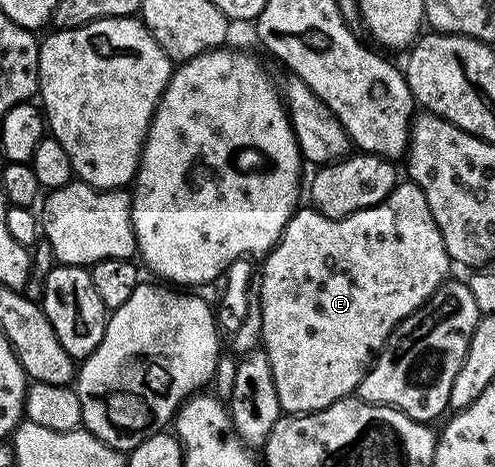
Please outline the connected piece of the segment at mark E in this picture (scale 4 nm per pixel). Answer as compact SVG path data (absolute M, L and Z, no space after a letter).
M412 181L398 182L393 192L379 205L368 207L362 211L351 213L342 219L329 219L320 215L312 206L305 205L294 211L293 216L287 221L283 233L275 246L269 248L264 256L265 264L259 268L262 277L262 331L261 343L263 350L271 361L271 373L275 377L275 393L279 393L279 405L285 413L304 413L307 411L321 411L331 405L336 399L350 398L356 392L359 384L377 352L384 347L387 337L392 331L407 318L412 311L419 309L435 293L440 283L450 278L451 260L447 249L443 245L443 237L439 233L439 225L435 225L435 217L427 205L427 197L423 197L423 189Z

